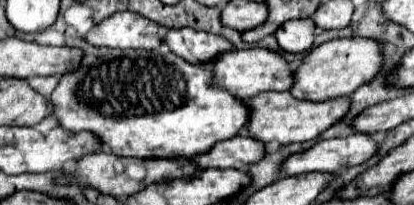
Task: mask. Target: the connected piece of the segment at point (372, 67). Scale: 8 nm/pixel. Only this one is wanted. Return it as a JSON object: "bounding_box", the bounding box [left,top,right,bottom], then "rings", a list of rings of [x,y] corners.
{"bounding_box":[289,36,383,102],"rings":[[[351,36],[351,38],[335,38],[329,40],[317,48],[311,50],[309,56],[305,56],[303,66],[297,70],[293,90],[289,90],[295,98],[299,100],[313,100],[313,102],[323,102],[329,98],[339,98],[339,96],[349,96],[353,94],[359,86],[371,82],[379,72],[383,70],[383,44],[373,40],[373,38],[363,38],[363,36]]]}

